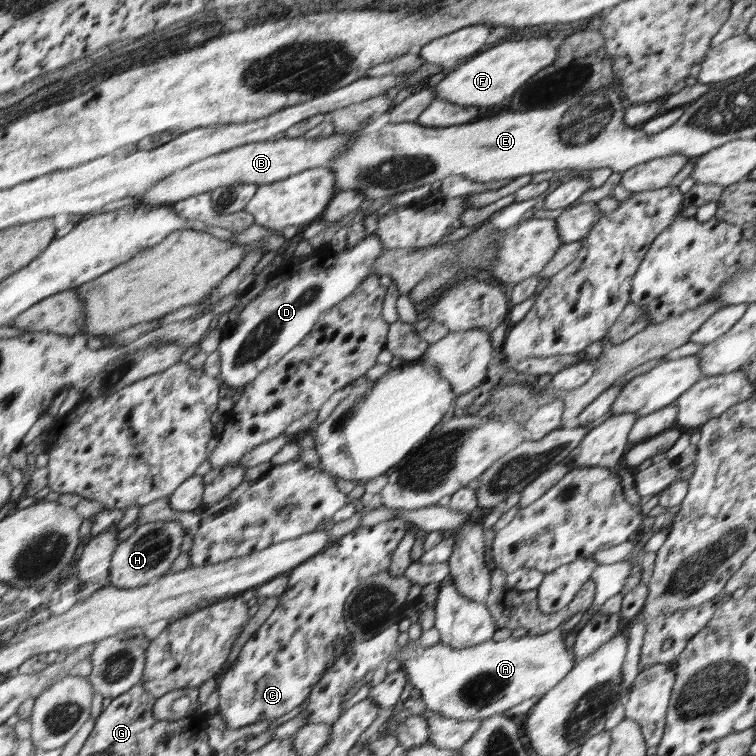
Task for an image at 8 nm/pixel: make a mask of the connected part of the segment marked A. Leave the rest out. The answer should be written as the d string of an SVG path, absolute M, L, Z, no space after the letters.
M564 620L550 633L538 636L523 635L521 638L510 636L499 641L490 638L462 649L450 647L446 643L424 646L418 639L408 639L406 644L396 648L395 652L400 654L402 650L406 650L398 657L400 668L405 671L408 681L414 686L415 693L421 697L428 711L461 721L483 721L494 714L503 714L532 697L544 695L571 672L571 668L575 666L576 656L573 651L565 648L562 639L562 625L566 621L568 620Z

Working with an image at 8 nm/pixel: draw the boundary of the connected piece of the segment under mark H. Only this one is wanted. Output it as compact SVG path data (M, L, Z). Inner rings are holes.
M154 521L140 526L129 539L122 541L112 559L112 575L109 585L121 589L135 589L146 586L152 578L160 578L168 572L174 558L180 554L182 528L178 521Z

